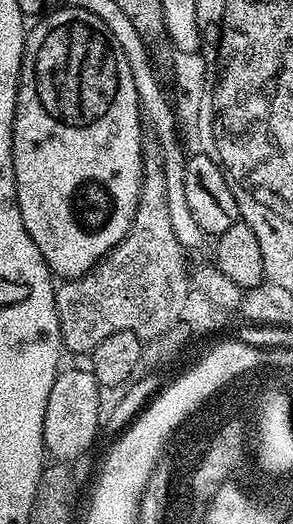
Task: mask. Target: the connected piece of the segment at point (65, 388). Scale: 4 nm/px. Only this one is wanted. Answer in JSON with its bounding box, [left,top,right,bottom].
[43,366,102,462]

